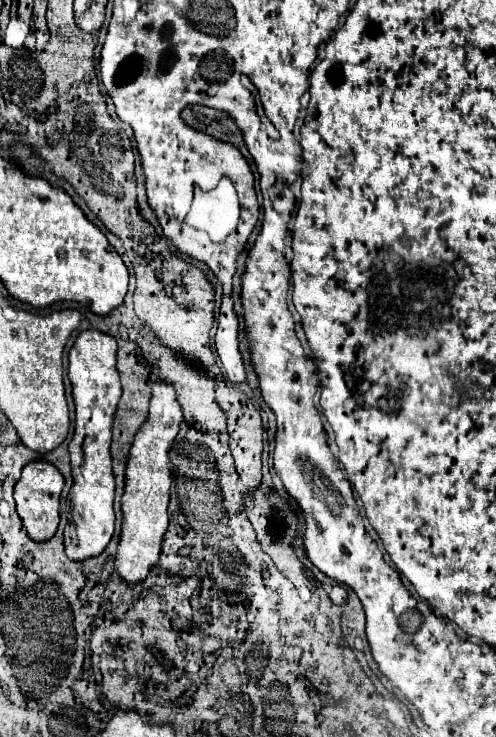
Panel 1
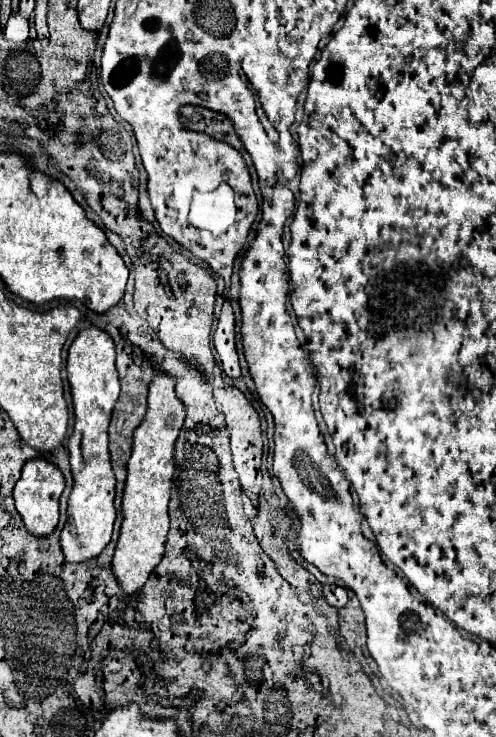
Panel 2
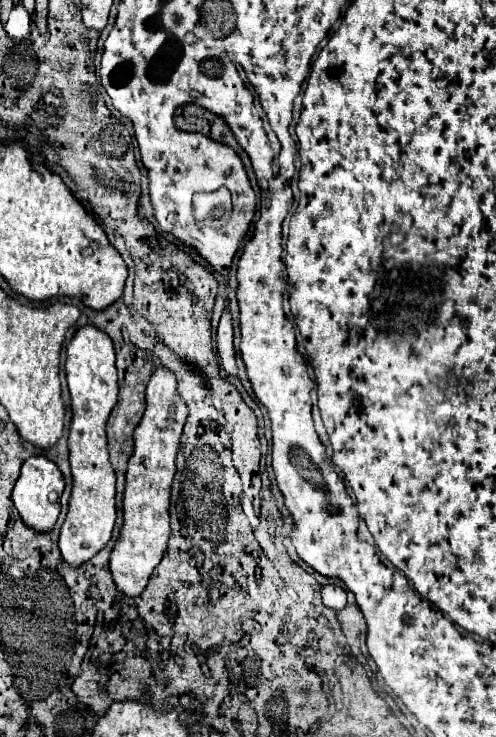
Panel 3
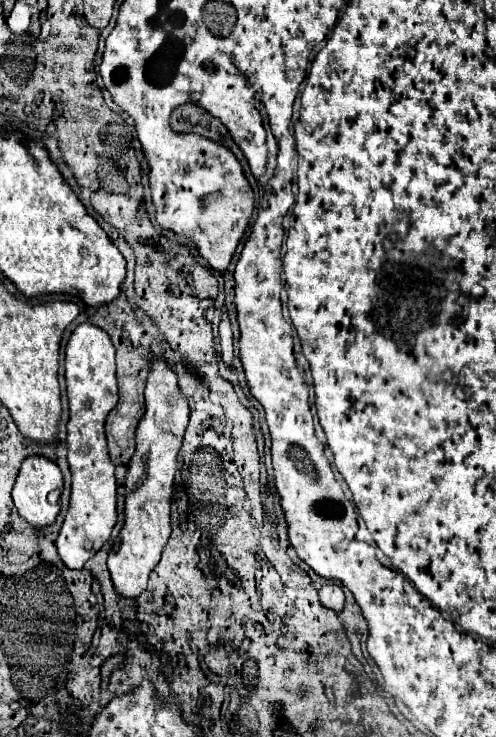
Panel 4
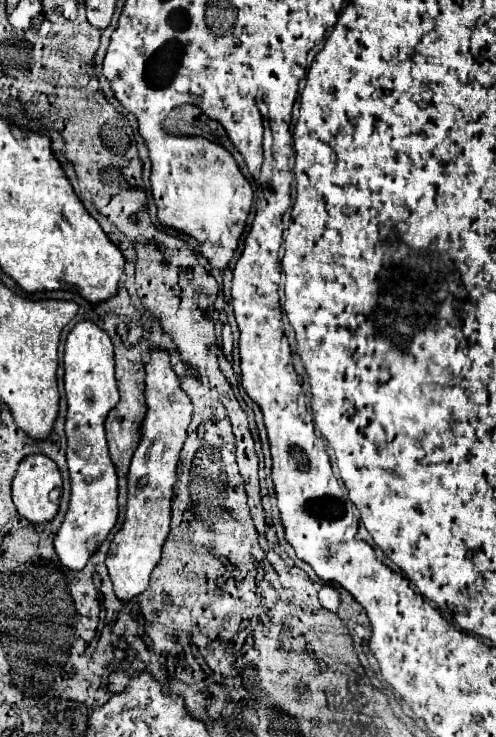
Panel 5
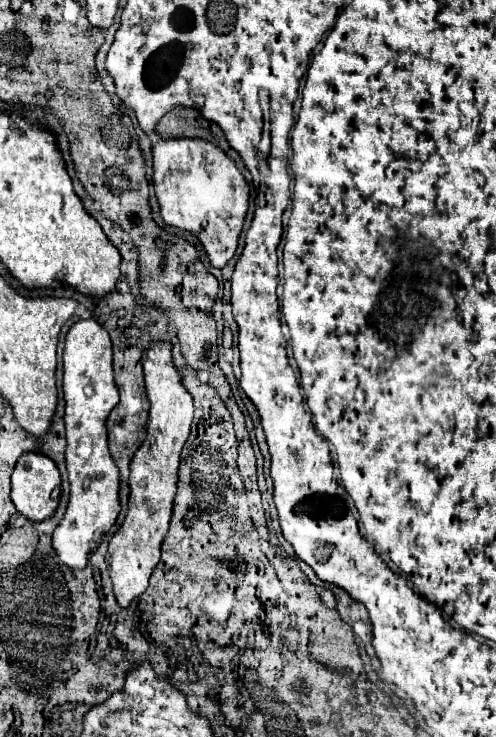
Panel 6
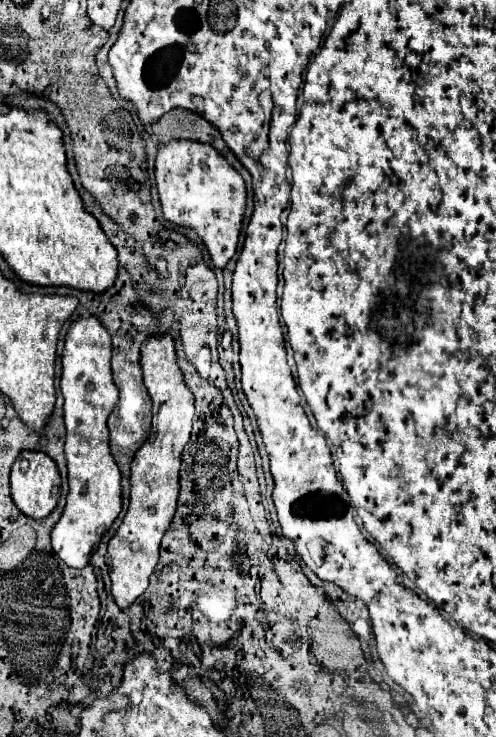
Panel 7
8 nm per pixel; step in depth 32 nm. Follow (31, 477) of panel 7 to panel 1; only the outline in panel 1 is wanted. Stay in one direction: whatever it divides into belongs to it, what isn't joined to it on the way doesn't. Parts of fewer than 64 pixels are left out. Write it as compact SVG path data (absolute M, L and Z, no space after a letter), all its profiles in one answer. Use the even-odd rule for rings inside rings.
M34 460L22 468L22 476L14 486L14 500L16 500L18 516L22 518L22 524L28 530L28 536L32 536L32 540L36 542L48 540L56 532L58 500L60 500L62 488L64 488L64 478L54 464L46 460Z

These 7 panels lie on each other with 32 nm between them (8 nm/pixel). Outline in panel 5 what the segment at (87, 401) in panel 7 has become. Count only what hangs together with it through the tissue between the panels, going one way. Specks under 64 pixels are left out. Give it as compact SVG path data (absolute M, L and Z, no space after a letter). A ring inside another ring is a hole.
M78 322L66 338L64 392L68 402L66 460L72 492L68 512L54 538L54 548L66 568L82 570L90 556L106 540L118 518L118 476L116 466L108 454L104 432L106 416L118 404L118 388L114 378L114 348L110 336L94 322Z

